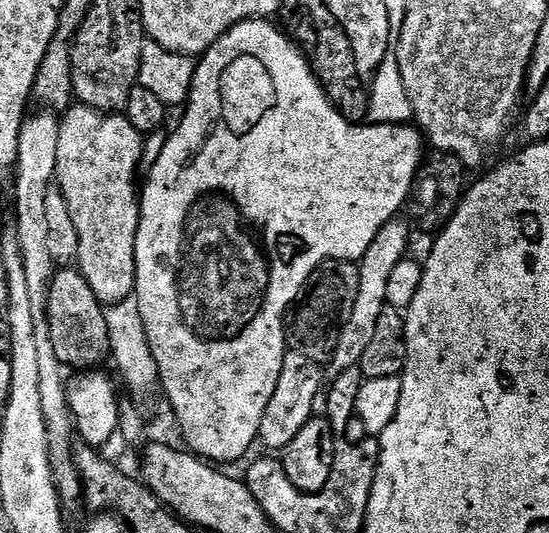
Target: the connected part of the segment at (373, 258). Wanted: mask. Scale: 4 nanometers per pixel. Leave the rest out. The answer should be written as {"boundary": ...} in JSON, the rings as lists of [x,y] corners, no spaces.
{"boundary":[[[395,218],[385,223],[379,230],[378,236],[371,242],[370,248],[359,259],[358,300],[354,300],[354,312],[350,312],[350,320],[346,320],[346,324],[340,329],[336,350],[330,359],[333,375],[338,375],[351,366],[359,366],[362,352],[366,352],[366,347],[370,344],[371,337],[374,336],[378,316],[386,305],[390,274],[405,259],[404,254],[408,246],[408,228],[400,221],[401,219]]]}

